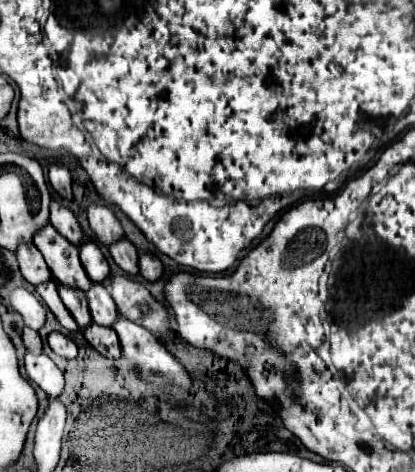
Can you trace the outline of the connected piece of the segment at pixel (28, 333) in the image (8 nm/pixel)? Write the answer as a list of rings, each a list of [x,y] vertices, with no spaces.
[[[29,327],[23,329],[23,343],[25,343],[25,347],[27,347],[31,353],[41,353],[41,349],[43,349],[43,343],[41,343],[39,333],[33,331],[33,329],[29,329]]]

